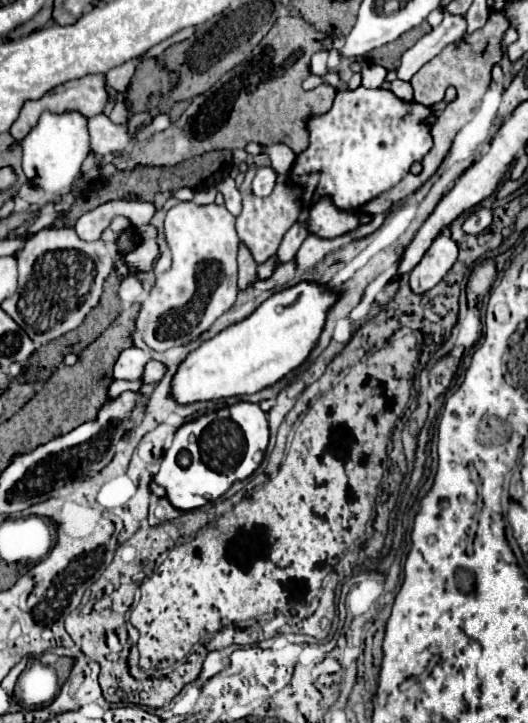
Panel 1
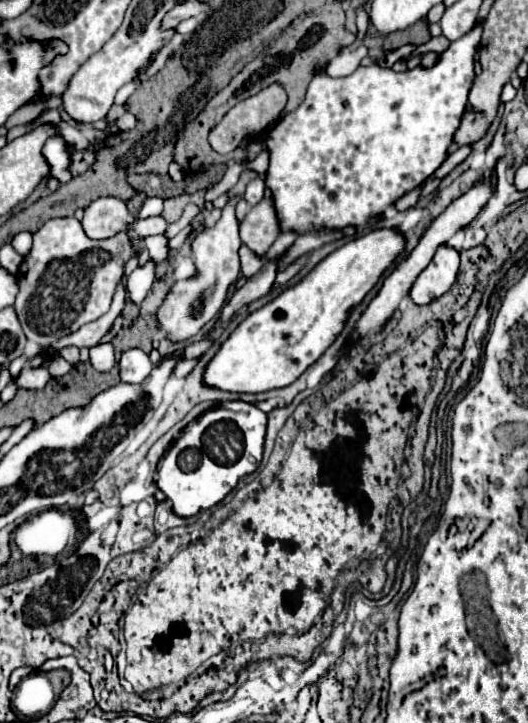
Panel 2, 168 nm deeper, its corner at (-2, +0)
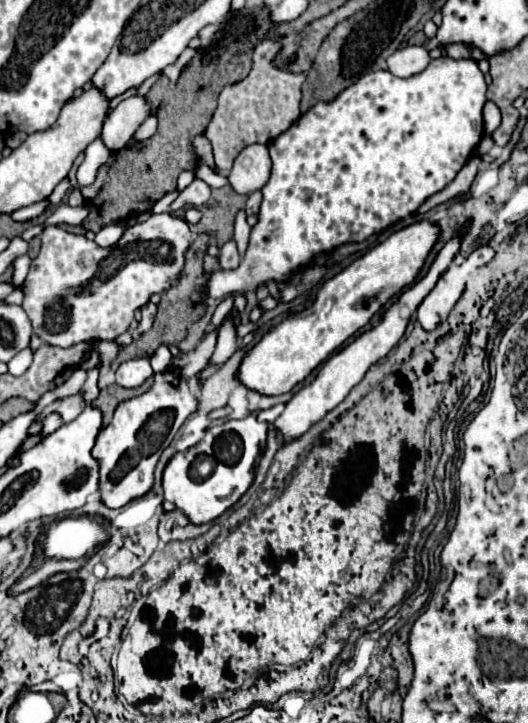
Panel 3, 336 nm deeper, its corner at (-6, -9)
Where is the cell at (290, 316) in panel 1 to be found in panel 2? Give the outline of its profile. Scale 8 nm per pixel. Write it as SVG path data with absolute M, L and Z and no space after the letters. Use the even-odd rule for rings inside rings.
M379 228L369 234L347 242L333 254L323 258L299 284L285 288L273 302L251 312L227 338L215 358L205 370L205 384L229 392L267 392L273 388L283 388L293 384L341 334L345 320L353 308L361 304L367 292L377 284L381 274L395 262L395 258L405 250L405 236L397 228Z

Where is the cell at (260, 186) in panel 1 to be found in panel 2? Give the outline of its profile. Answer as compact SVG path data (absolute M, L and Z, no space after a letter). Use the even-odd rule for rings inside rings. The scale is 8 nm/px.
M255 178L255 180L251 180L251 182L247 184L245 200L247 200L251 206L255 206L255 204L263 198L263 192L265 192L265 184L263 184L263 180L261 180L261 178Z

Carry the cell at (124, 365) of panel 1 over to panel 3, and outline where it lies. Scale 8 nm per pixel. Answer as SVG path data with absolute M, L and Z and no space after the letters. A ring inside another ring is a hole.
M131 359L119 365L117 369L117 385L131 389L143 385L153 375L149 359Z

